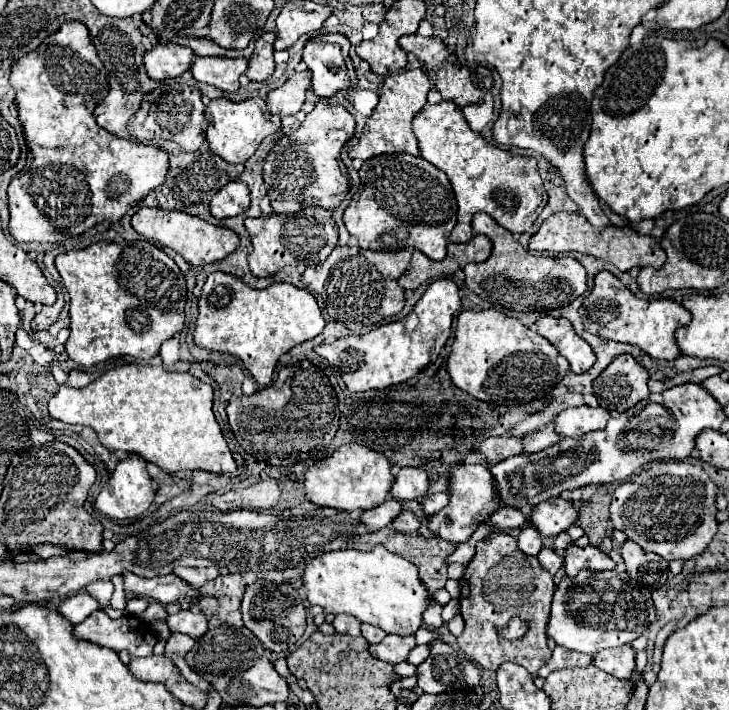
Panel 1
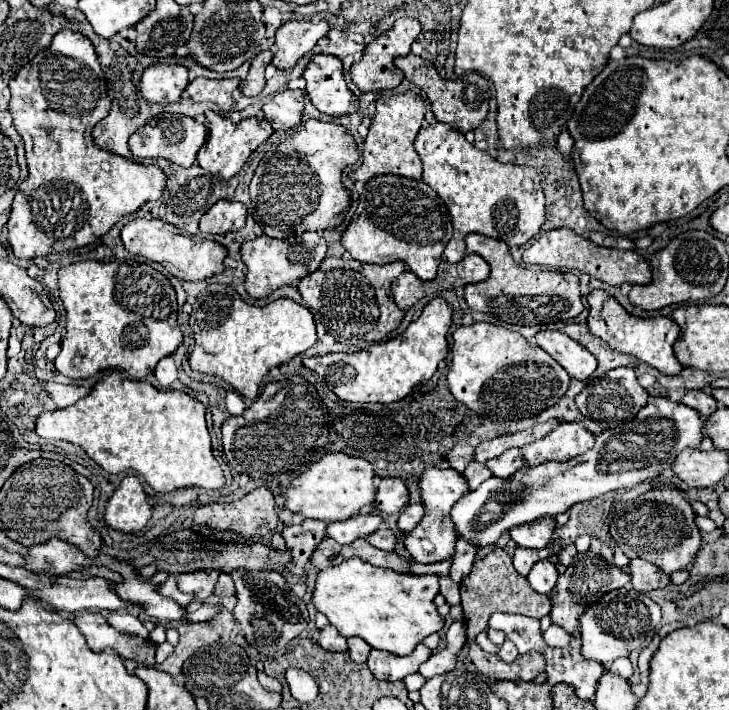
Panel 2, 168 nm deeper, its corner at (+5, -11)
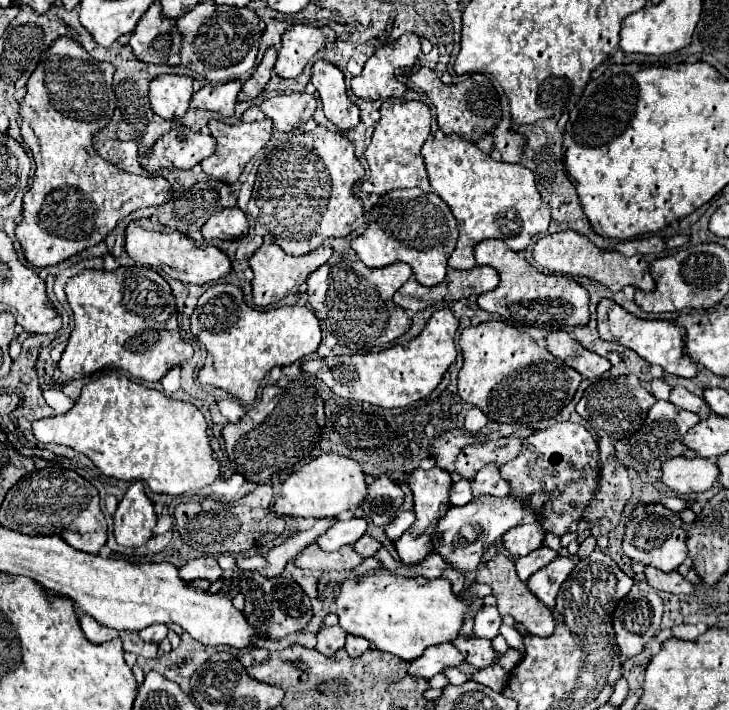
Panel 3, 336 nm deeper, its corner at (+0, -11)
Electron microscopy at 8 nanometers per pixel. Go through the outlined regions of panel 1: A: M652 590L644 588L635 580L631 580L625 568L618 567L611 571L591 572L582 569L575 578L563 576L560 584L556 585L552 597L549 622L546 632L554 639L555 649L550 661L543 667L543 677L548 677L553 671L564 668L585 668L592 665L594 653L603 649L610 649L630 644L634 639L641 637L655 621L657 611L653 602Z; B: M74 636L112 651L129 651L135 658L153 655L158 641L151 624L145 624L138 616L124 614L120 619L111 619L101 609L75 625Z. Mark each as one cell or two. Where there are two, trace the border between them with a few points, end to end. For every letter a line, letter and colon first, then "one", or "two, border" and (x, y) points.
A: two, border (557, 645), (561, 644), (571, 650), (593, 655)
B: one

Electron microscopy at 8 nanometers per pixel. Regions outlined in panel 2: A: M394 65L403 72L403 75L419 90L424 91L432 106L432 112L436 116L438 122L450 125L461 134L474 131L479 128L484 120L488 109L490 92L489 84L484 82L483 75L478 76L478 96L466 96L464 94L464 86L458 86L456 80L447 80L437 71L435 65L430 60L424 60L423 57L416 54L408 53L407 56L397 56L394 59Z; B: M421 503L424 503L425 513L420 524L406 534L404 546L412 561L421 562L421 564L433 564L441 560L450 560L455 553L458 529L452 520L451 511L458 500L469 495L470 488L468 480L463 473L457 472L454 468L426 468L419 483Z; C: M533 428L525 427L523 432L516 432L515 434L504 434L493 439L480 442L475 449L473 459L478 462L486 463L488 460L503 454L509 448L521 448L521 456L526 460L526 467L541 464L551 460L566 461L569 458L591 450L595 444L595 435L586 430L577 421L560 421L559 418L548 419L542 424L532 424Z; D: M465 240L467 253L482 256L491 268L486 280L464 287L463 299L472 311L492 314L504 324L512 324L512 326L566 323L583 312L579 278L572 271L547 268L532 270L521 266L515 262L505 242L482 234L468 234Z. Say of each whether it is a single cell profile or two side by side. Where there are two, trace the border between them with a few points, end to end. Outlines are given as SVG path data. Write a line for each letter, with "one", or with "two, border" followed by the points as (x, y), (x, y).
A: one
B: one
C: two, border (561, 421), (545, 435), (520, 447)
D: one

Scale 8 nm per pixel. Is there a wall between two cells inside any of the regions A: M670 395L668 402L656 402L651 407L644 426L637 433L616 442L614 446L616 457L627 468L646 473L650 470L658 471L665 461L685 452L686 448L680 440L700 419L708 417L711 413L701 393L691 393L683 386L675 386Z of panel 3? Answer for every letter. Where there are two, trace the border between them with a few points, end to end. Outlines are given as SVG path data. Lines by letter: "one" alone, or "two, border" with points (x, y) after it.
A: two, border (668, 402), (670, 401), (678, 408), (692, 411), (700, 418)

